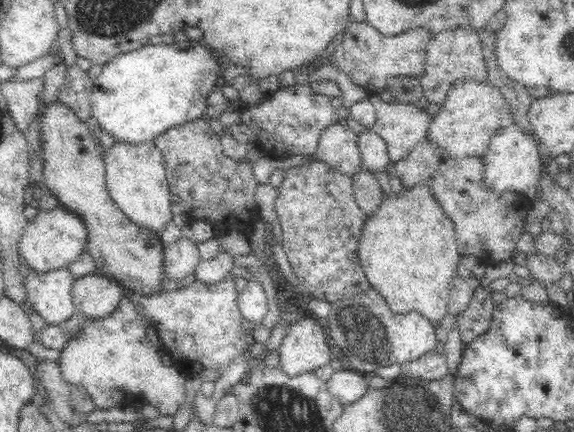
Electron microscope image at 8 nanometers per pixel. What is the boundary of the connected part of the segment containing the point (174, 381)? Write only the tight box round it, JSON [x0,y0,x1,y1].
[59,297,187,415]

